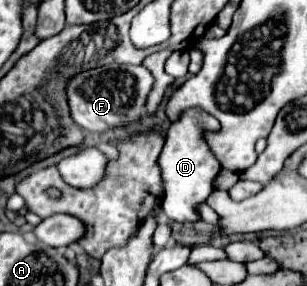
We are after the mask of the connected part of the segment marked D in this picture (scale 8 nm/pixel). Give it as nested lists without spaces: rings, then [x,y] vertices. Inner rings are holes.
[[[188,108],[184,114],[170,124],[166,134],[166,144],[160,154],[162,168],[162,184],[164,198],[162,210],[174,222],[196,222],[200,220],[196,214],[196,206],[206,202],[206,196],[214,190],[212,180],[220,172],[220,162],[212,154],[208,142],[204,140],[204,132],[214,131],[221,127],[219,121],[200,108]]]

